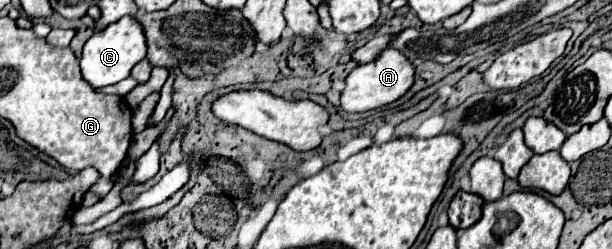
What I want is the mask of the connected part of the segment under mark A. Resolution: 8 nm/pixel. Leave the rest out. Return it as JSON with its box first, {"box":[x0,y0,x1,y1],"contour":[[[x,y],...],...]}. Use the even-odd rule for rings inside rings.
{"box":[340,48,414,112],"contour":[[[386,48],[380,56],[368,64],[356,66],[344,80],[344,90],[340,94],[340,106],[346,112],[366,112],[384,104],[398,100],[414,82],[414,66],[398,50]]]}

